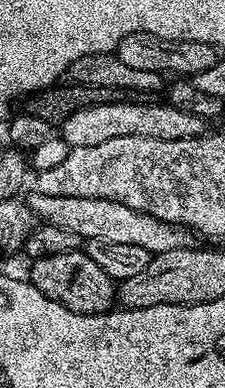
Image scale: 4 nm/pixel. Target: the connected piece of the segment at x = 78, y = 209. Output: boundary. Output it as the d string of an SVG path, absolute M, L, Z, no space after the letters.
M38 191L31 193L26 203L32 213L45 225L61 227L81 236L84 242L92 239L105 239L111 242L122 242L125 245L142 246L151 254L190 248L194 244L194 236L183 224L171 224L165 220L154 218L145 212L130 210L130 206L122 206L122 202L114 202L106 198L78 198L77 196L51 196Z

